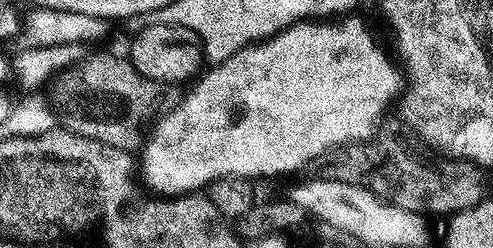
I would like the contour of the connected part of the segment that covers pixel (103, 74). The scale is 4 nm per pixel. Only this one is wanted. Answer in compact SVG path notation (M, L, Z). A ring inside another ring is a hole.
M91 54L70 69L60 82L64 125L79 136L130 152L144 147L147 131L154 125L155 119L175 102L172 85L143 76L128 57L121 55L120 58L117 54Z

